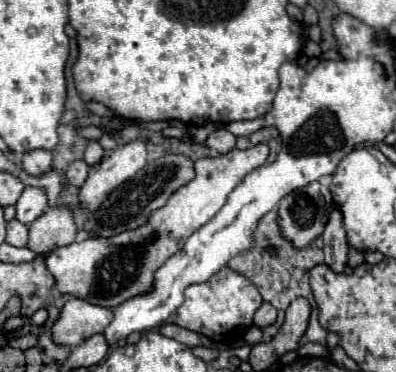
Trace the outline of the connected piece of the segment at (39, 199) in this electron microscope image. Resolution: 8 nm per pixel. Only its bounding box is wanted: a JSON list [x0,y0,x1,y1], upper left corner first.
[16,187,48,225]

